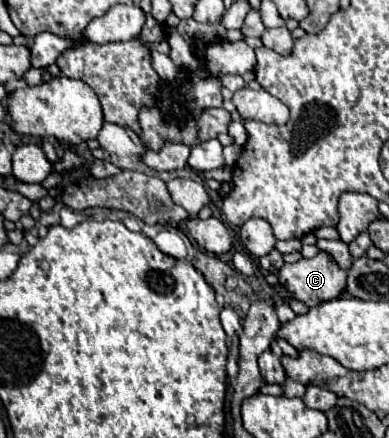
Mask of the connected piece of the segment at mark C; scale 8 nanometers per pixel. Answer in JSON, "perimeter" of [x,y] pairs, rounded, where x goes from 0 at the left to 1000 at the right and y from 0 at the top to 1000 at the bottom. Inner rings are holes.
{"perimeter":[[[820,573],[805,591],[774,591],[763,600],[733,600],[717,619],[717,646],[738,651],[738,660],[748,669],[758,669],[758,678],[769,687],[779,687],[789,701],[810,701],[830,687],[866,683],[887,664],[887,655],[892,655],[892,614],[871,610],[846,578]]]}

